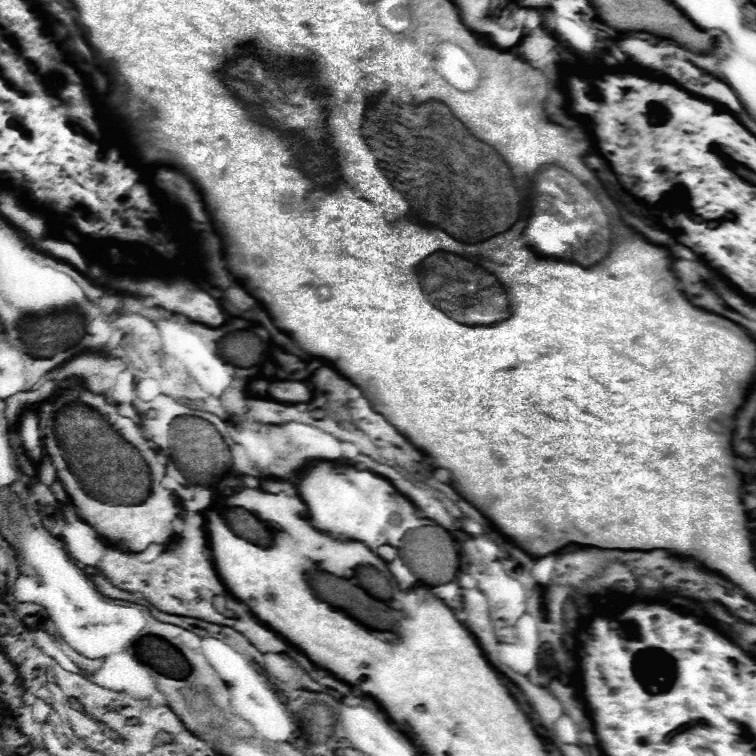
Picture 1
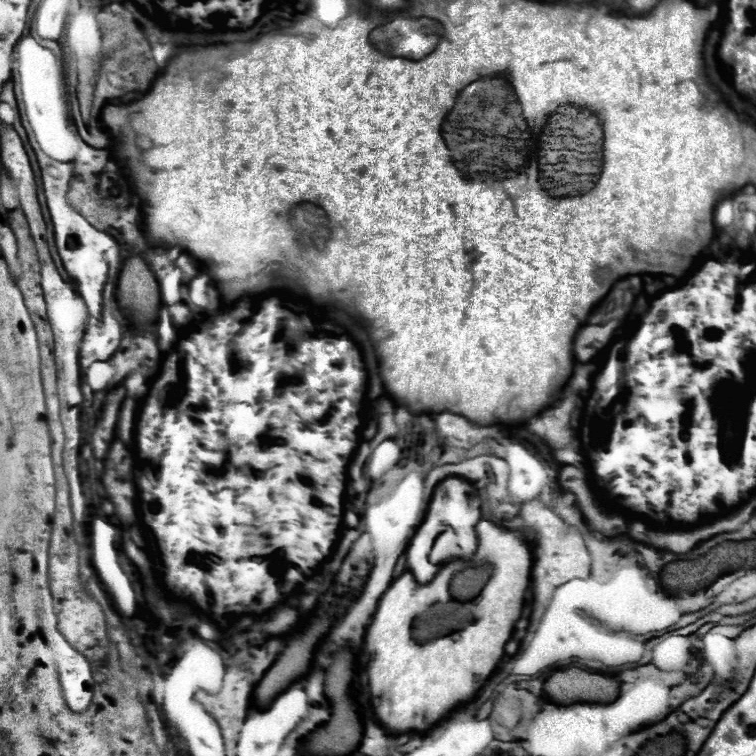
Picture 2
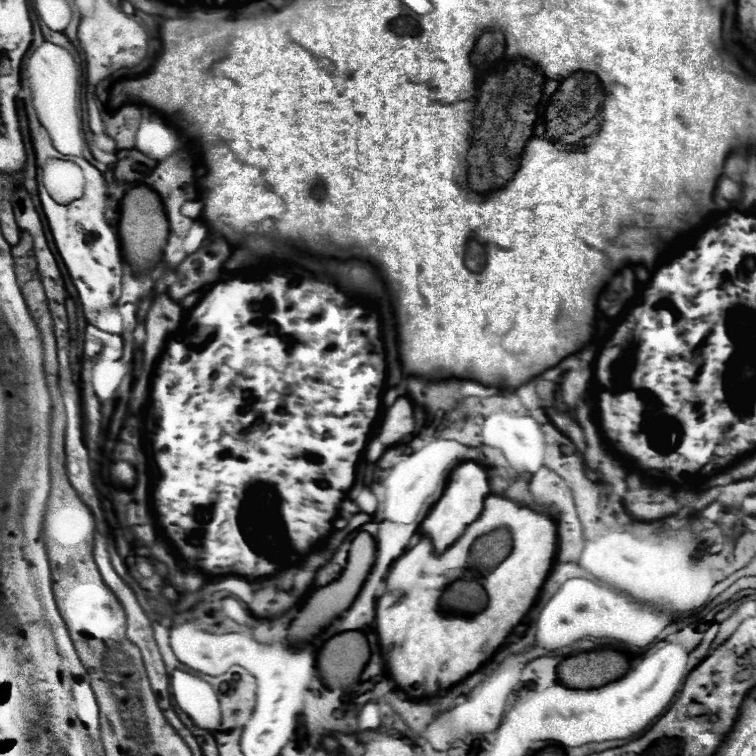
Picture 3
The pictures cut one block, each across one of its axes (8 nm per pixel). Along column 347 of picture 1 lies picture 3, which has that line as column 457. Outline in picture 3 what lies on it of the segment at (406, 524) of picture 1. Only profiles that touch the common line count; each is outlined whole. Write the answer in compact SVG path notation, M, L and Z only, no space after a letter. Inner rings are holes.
M468 460L468 462L458 464L452 470L452 474L448 478L448 486L446 486L442 498L432 506L430 514L420 524L424 536L432 538L434 548L438 552L446 550L446 546L450 546L450 542L456 542L462 536L462 530L466 530L466 526L470 522L474 522L474 518L478 518L478 514L482 514L482 506L484 506L484 500L488 498L488 494L490 494L488 474L478 462Z

